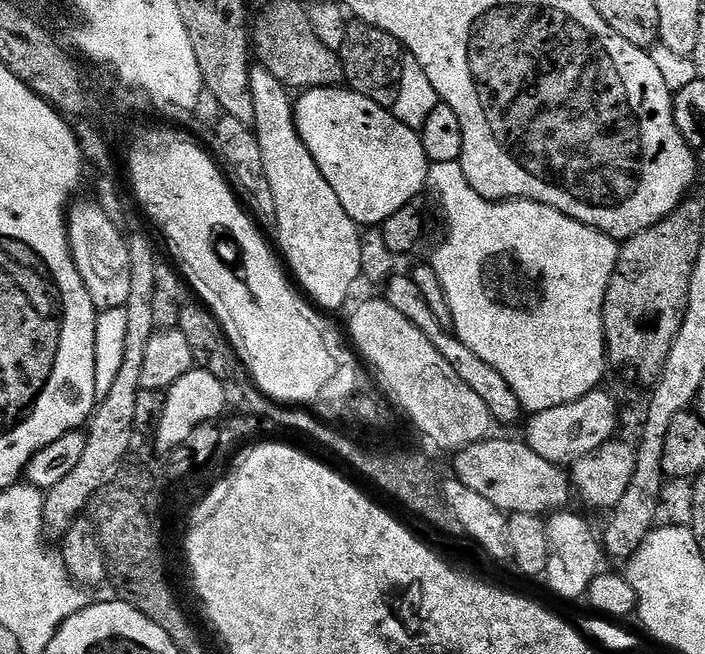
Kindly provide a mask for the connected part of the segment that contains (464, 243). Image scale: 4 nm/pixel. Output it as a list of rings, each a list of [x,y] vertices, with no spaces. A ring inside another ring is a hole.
[[[459,160],[454,162],[438,162],[428,170],[427,187],[432,188],[436,200],[440,203],[440,212],[444,215],[444,241],[430,257],[432,269],[442,282],[442,290],[446,290],[446,302],[450,302],[452,315],[451,331],[463,344],[470,346],[482,362],[490,362],[506,382],[510,382],[510,390],[518,394],[518,402],[525,413],[535,414],[542,410],[554,410],[554,406],[566,406],[570,402],[582,399],[586,394],[597,391],[601,387],[600,379],[606,369],[606,349],[604,346],[604,303],[606,290],[610,286],[610,278],[616,269],[620,257],[621,245],[602,234],[597,228],[586,226],[550,206],[540,204],[536,200],[487,200],[466,182],[466,174],[462,174]]]

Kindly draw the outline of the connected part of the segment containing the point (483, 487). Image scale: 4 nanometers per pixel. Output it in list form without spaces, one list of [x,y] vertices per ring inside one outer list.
[[[489,438],[462,448],[455,453],[455,479],[460,480],[477,494],[482,494],[505,514],[530,514],[547,517],[551,513],[567,509],[574,500],[574,489],[569,473],[561,465],[538,458],[523,439],[496,440]]]

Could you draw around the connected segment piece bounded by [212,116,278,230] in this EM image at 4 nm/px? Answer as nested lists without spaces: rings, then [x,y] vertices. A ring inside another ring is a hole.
[[[224,116],[216,124],[212,144],[216,147],[215,159],[248,215],[261,229],[275,229],[278,206],[274,206],[274,193],[270,191],[270,182],[266,182],[266,166],[262,166],[262,146],[258,146],[255,131],[249,125],[238,122],[238,118]]]

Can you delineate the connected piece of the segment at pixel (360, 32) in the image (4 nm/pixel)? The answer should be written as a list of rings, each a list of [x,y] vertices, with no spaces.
[[[352,22],[348,25],[346,42],[342,42],[339,53],[347,87],[378,102],[378,106],[392,109],[394,102],[398,102],[398,86],[402,86],[402,66],[406,55],[404,45],[386,34],[386,30],[378,30],[378,26]]]

